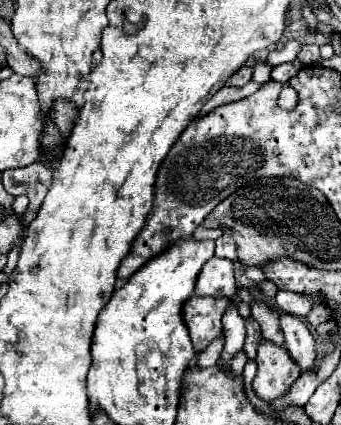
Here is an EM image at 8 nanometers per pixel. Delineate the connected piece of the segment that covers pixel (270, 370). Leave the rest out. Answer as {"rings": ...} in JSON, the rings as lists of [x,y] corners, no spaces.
{"rings":[[[266,338],[258,342],[256,364],[258,364],[258,372],[252,386],[256,396],[266,402],[284,396],[294,384],[294,380],[300,376],[300,366],[292,360],[288,350],[276,346]]]}

